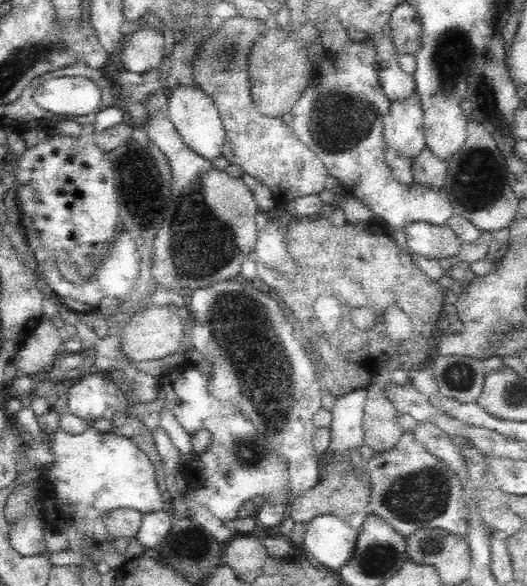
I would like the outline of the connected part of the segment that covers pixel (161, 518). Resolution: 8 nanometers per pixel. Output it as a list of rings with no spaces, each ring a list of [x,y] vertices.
[[[167,509],[144,514],[134,542],[141,542],[145,548],[155,548],[157,544],[166,542],[175,519]]]

